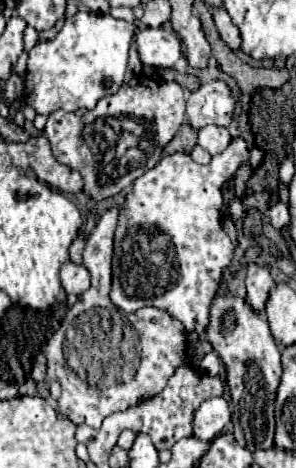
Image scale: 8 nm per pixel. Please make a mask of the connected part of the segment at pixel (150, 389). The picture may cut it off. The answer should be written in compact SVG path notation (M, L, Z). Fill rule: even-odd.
M109 208L97 222L95 230L91 232L85 252L83 264L91 274L91 288L79 296L75 306L67 312L61 328L49 338L45 344L47 354L47 376L57 378L63 386L59 398L59 412L67 416L75 424L87 424L91 428L101 428L105 416L121 410L129 410L137 406L141 400L159 394L167 380L175 374L175 370L187 358L187 332L181 322L165 314L157 308L141 308L139 312L131 314L131 322L127 314L117 310L109 302L109 286L111 286L111 256L113 256L113 234L119 220L119 208Z

